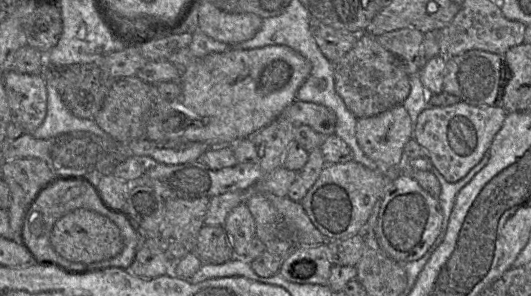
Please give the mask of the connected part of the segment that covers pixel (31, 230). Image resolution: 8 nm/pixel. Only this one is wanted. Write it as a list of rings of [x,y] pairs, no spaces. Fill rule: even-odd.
[[[56,180],[49,185],[28,209],[22,227],[22,243],[26,245],[38,259],[50,259],[63,266],[78,270],[81,269],[87,273],[88,264],[70,262],[61,257],[53,248],[50,242],[50,236],[55,223],[66,214],[76,209],[88,209],[107,217],[110,213],[100,202],[91,185],[84,180]]]

